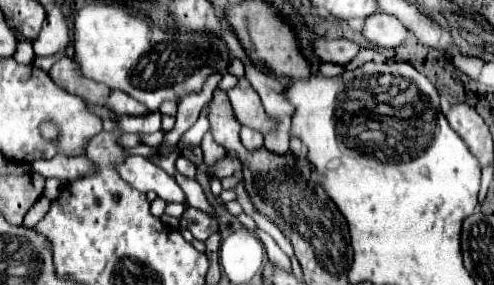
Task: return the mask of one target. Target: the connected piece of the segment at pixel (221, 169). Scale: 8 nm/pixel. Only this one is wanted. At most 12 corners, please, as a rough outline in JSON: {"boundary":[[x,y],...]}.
{"boundary":[[228,153],[212,167],[214,177],[222,179],[240,171],[236,157]]}

